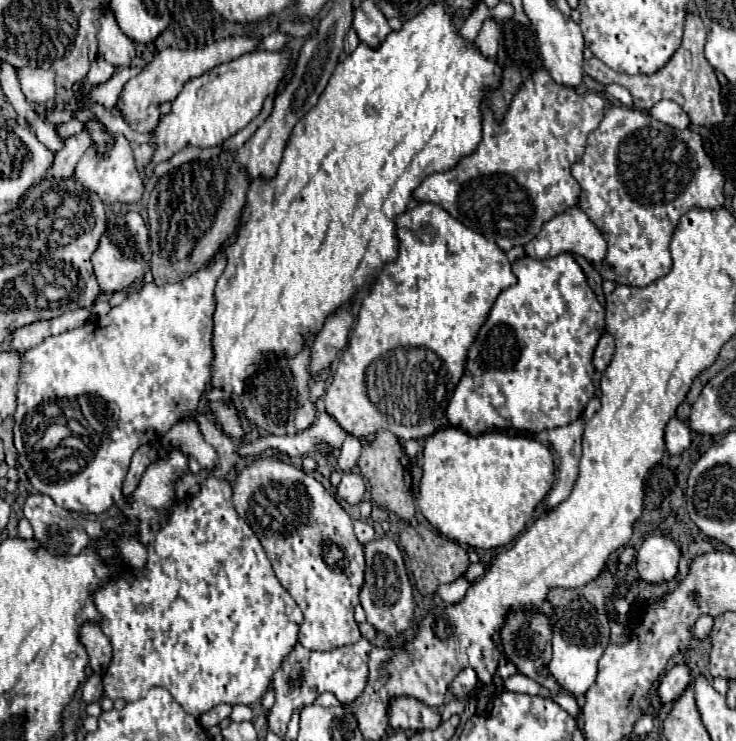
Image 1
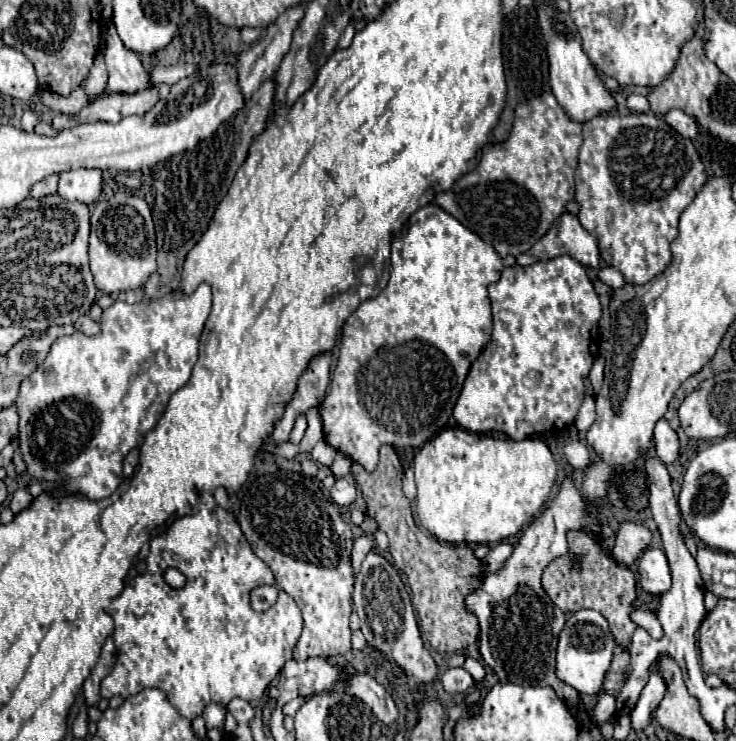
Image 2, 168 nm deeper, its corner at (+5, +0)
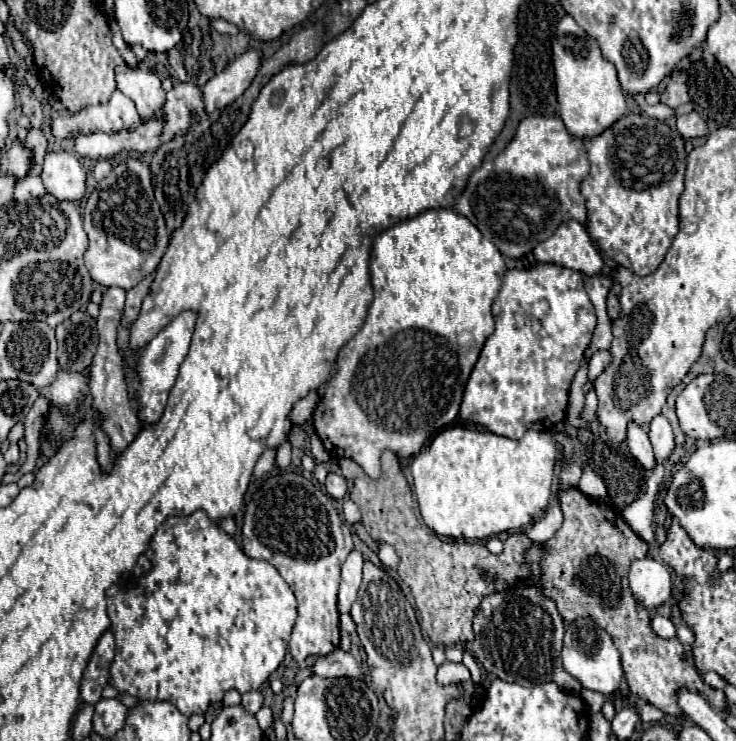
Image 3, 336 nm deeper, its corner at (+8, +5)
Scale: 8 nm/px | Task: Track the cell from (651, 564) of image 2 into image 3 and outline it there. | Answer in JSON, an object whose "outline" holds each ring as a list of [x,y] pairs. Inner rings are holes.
{"outline":[[[646,557],[640,561],[634,561],[630,565],[628,573],[630,589],[638,603],[642,603],[646,609],[656,609],[670,599],[672,591],[672,577],[664,563]]]}

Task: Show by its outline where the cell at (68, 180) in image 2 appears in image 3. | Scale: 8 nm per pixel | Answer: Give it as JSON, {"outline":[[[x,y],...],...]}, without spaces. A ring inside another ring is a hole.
{"outline":[[[70,151],[46,153],[40,177],[58,201],[78,201],[86,193],[86,171]]]}

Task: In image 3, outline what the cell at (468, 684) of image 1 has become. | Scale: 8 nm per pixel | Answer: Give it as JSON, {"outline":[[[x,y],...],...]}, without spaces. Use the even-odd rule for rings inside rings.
{"outline":[[[446,661],[438,667],[438,683],[442,685],[460,685],[470,679],[470,671],[464,663],[452,663]]]}

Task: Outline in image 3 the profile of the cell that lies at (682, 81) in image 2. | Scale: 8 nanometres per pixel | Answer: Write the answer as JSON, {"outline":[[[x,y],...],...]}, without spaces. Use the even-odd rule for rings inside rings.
{"outline":[[[674,71],[672,81],[668,83],[666,91],[662,93],[662,103],[672,107],[672,109],[678,109],[680,105],[684,105],[688,101],[690,101],[690,93],[688,93],[688,87],[686,87],[686,73]]]}

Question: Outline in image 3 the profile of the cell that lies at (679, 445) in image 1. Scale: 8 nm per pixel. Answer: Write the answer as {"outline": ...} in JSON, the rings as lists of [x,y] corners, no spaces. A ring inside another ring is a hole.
{"outline":[[[656,415],[650,423],[650,441],[654,445],[656,461],[662,463],[674,451],[674,435],[668,419],[664,415]]]}

